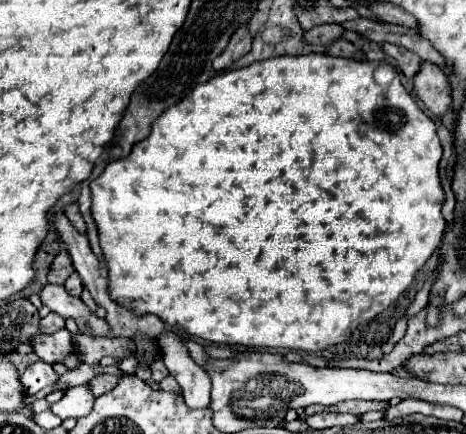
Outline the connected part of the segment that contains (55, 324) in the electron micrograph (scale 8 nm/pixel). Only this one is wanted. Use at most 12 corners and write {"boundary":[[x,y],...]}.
{"boundary":[[48,313],[40,321],[42,333],[56,333],[64,327],[64,317]]}

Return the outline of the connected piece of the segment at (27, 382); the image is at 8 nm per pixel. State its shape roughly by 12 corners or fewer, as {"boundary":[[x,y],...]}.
{"boundary":[[42,359],[20,377],[26,395],[56,385],[60,375]]}

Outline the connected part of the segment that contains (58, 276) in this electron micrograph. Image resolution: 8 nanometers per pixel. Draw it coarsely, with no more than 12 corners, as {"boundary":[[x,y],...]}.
{"boundary":[[60,251],[50,267],[48,281],[64,285],[74,273],[68,251]]}

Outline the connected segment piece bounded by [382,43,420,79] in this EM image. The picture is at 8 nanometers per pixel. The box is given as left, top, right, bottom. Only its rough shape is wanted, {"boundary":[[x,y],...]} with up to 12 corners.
{"boundary":[[384,43],[382,49],[412,79],[420,57],[404,47]]}

